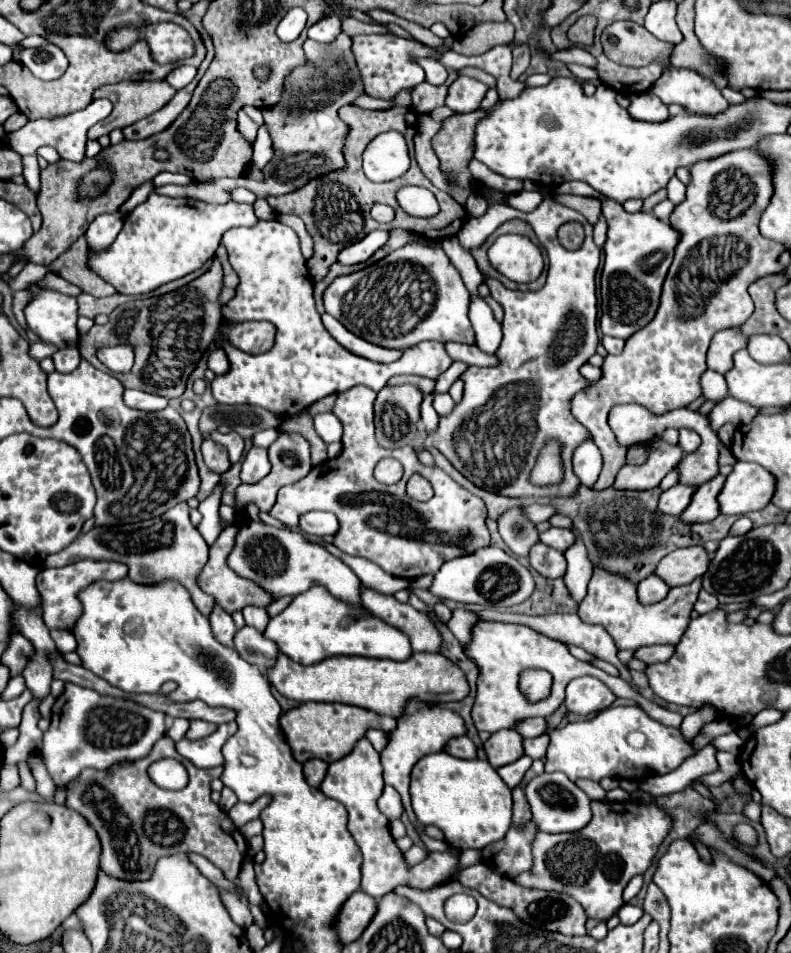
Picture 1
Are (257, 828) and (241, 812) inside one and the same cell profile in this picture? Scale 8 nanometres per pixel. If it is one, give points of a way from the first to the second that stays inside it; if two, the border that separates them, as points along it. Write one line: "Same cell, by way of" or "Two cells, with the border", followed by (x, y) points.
Two cells, with the border (239, 828), (243, 827), (246, 823), (255, 820), (259, 817)

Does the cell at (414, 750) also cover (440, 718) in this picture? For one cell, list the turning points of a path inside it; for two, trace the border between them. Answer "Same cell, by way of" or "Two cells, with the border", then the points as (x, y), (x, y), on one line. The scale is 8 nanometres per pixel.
Same cell, by way of (422, 729)

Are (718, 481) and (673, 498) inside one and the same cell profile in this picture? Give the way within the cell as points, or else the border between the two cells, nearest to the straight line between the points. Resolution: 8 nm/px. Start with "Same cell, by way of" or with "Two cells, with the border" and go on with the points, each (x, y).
Two cells, with the border (678, 516), (690, 504), (695, 488)

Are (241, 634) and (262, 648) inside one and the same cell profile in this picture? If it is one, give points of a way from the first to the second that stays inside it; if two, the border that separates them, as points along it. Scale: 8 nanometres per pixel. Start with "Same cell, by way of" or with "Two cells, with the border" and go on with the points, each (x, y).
Same cell, by way of (253, 637)

